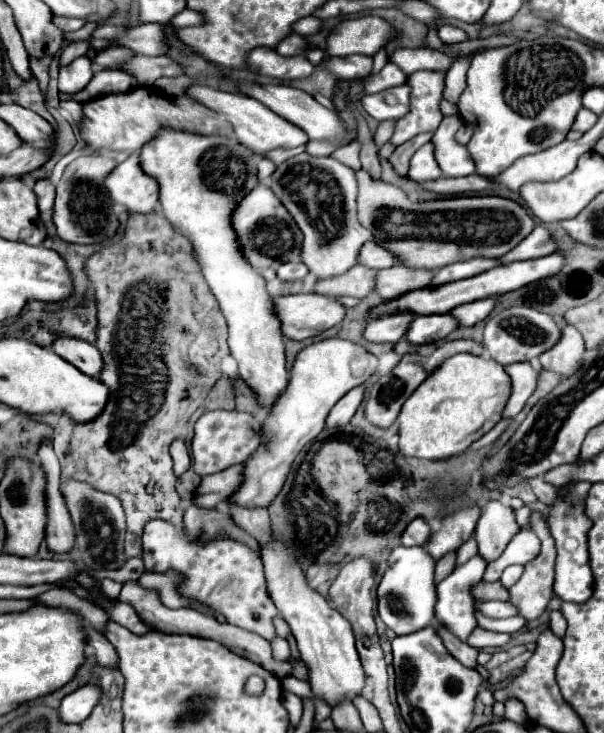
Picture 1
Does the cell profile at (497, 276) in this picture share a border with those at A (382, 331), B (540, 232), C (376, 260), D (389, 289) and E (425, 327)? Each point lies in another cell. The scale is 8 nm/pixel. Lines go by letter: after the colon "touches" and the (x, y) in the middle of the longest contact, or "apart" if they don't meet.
A: touches (394, 312)
B: touches (528, 258)
C: apart
D: touches (408, 292)
E: touches (433, 313)

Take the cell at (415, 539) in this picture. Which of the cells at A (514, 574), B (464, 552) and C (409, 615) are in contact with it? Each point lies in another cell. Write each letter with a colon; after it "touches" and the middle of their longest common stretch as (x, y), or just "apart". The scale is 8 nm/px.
A: apart
B: apart
C: touches (412, 546)

